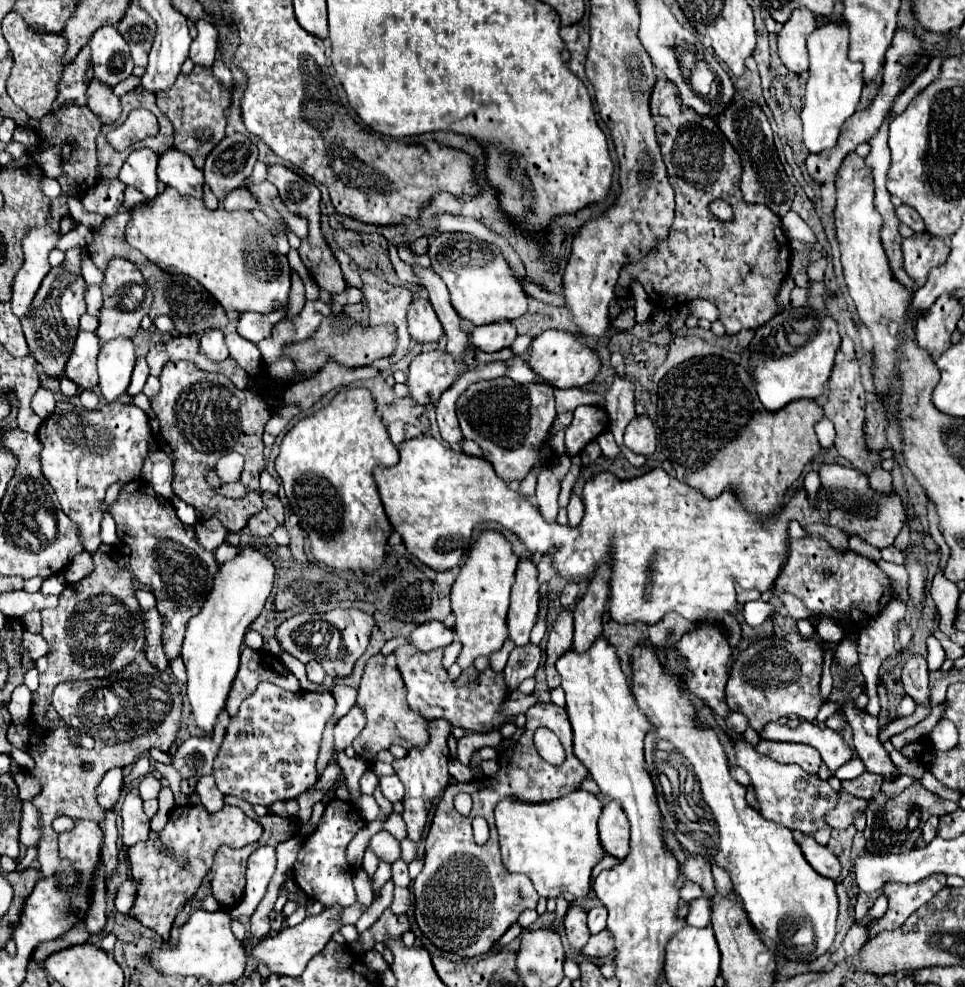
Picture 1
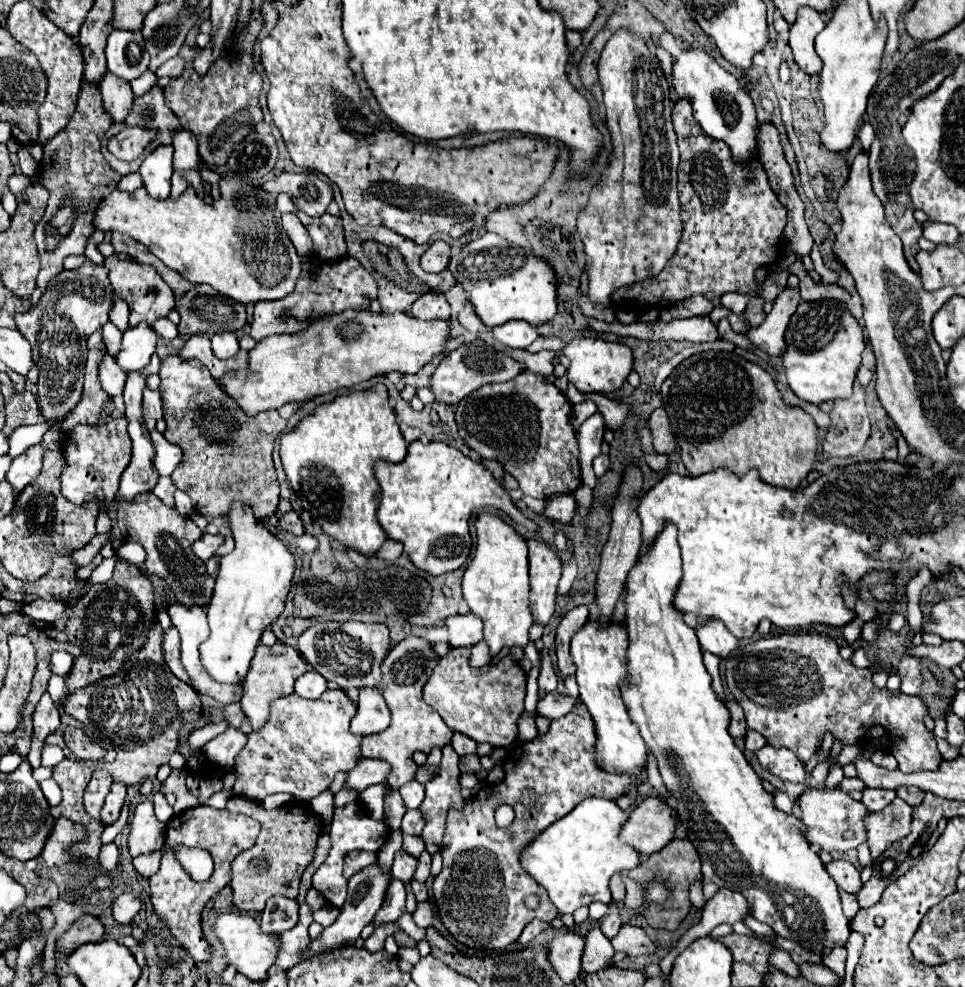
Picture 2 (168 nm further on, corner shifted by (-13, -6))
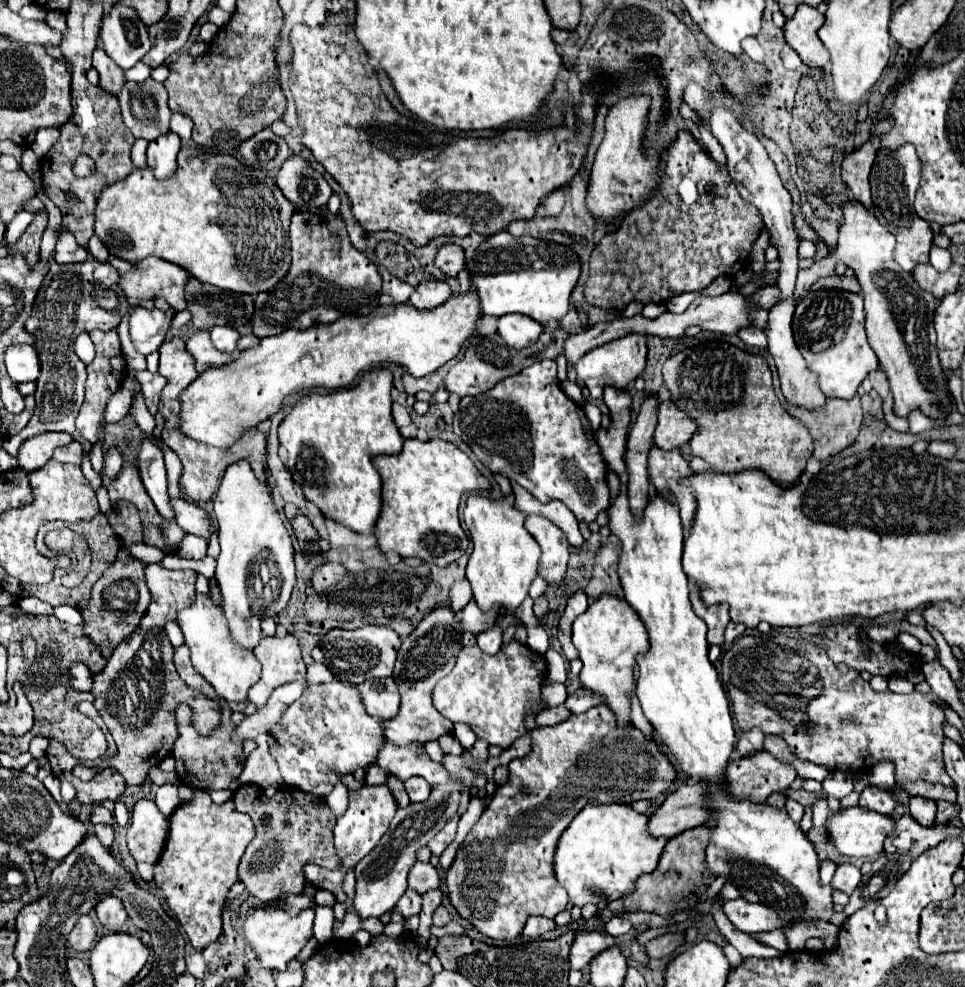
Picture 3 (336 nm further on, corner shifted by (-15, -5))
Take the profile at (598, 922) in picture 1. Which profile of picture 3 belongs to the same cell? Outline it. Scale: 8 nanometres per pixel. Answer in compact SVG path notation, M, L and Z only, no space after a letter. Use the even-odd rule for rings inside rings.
M613 917L611 921L607 921L607 925L605 925L605 931L609 933L609 935L613 935L613 937L619 937L619 935L625 935L627 931L631 931L631 923L627 921L627 919L621 919L621 917Z

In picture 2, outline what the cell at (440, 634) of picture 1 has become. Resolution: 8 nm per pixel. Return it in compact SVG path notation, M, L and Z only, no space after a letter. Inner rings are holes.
M457 614L445 620L449 628L449 644L451 646L475 646L483 640L483 624L477 614Z

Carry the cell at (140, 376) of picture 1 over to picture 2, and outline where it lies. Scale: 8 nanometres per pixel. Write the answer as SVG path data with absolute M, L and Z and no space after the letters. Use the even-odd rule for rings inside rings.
M153 354L147 368L143 372L133 372L133 374L127 374L127 384L125 384L125 392L123 392L123 398L125 398L125 416L127 416L127 434L131 438L131 444L133 444L133 456L131 456L131 462L129 466L125 468L123 476L121 476L121 484L119 484L119 496L123 496L125 500L131 500L133 494L139 494L139 492L145 492L145 488L153 490L157 480L159 480L159 474L153 466L153 458L155 458L155 448L153 448L153 442L149 438L149 432L147 432L147 426L143 422L143 408L141 408L141 396L143 396L143 388L145 388L145 378L147 374L157 374L159 372L159 356Z

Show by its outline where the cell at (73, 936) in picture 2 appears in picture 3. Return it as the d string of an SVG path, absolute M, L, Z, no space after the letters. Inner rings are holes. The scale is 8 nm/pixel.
M81 915L79 921L75 923L73 931L67 937L67 945L75 951L75 953L85 953L93 947L93 941L97 937L97 929L95 929L95 921L91 915Z

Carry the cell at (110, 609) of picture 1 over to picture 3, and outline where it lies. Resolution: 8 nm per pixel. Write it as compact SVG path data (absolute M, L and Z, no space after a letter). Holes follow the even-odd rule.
M121 549L117 559L107 567L101 579L93 585L91 599L87 607L81 611L85 635L93 639L99 651L103 651L105 659L109 659L113 649L139 627L139 621L151 603L151 593L147 589L143 571L145 571L145 563L129 557L127 551Z

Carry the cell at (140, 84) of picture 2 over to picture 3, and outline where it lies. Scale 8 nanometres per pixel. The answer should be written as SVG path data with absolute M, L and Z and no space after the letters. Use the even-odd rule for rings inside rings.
M137 63L135 67L131 67L129 71L125 71L125 77L127 77L127 81L139 81L139 83L143 83L147 77L151 75L151 69L145 65L145 63Z

